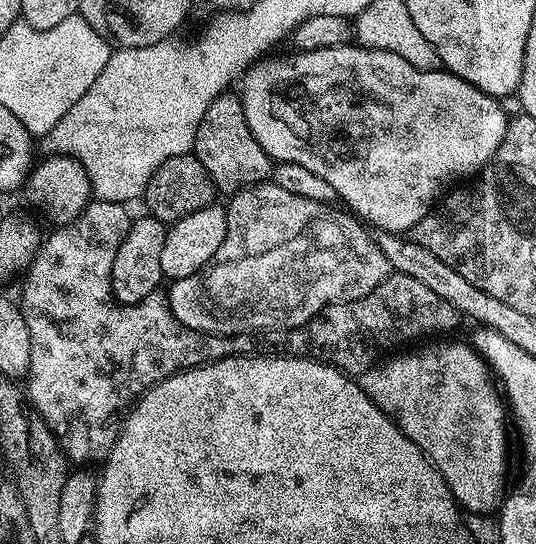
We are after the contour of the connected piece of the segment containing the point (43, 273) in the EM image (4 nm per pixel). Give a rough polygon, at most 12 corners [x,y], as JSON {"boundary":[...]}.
{"boundary":[[130,215],[43,237],[18,303],[27,401],[76,466],[159,381],[253,351],[157,290],[112,294]]}

